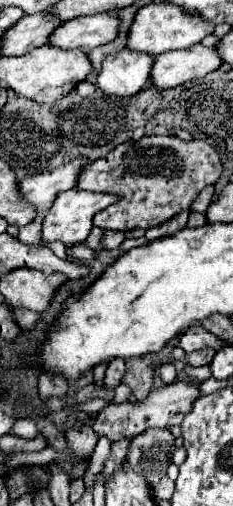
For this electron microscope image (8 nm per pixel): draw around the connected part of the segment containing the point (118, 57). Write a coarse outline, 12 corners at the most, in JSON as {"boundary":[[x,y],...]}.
{"boundary":[[127,48],[103,60],[103,94],[133,96],[149,84],[155,56]]}

